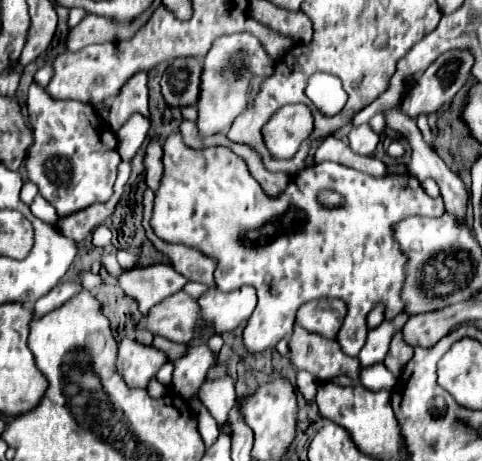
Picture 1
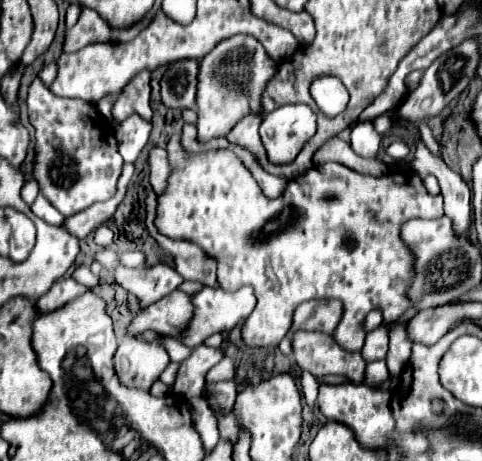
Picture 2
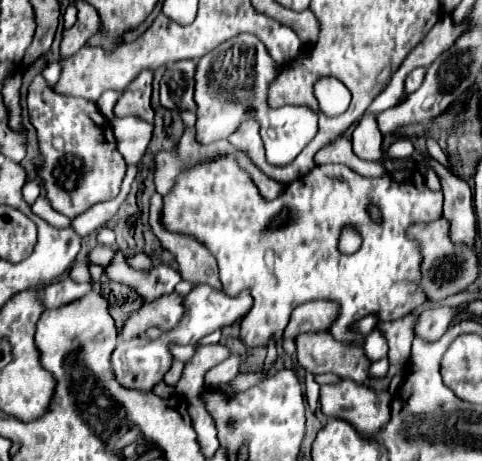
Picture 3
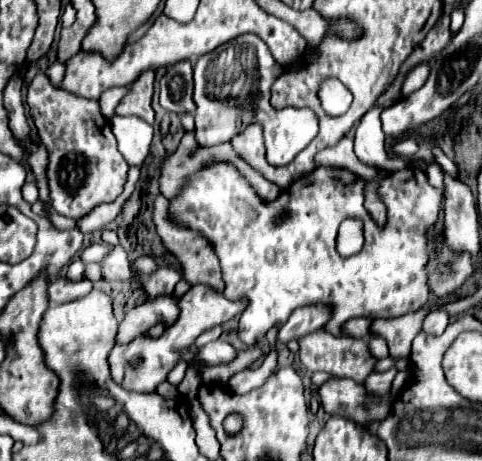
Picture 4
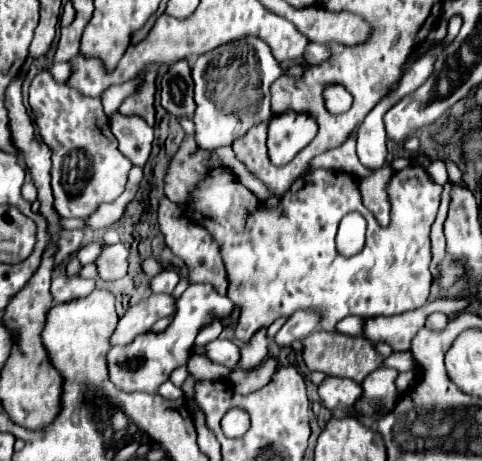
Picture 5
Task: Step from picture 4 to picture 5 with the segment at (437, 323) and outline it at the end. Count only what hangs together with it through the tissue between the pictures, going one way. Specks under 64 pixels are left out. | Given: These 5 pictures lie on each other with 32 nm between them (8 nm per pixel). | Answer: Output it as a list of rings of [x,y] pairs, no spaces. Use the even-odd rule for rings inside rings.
[[[434,312],[434,314],[430,314],[430,316],[426,318],[426,328],[428,328],[428,330],[436,330],[436,332],[440,332],[440,330],[444,330],[446,322],[448,322],[448,316],[446,316],[446,314],[442,314],[442,312]]]

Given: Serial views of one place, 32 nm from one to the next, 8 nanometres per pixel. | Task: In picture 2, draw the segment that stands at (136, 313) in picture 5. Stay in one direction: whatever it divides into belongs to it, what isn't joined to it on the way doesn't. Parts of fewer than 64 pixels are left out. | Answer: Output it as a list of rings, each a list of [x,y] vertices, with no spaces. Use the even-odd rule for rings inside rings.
[[[180,290],[172,292],[172,296],[164,296],[164,300],[158,300],[152,304],[152,308],[140,312],[130,328],[128,336],[138,336],[146,330],[156,330],[160,336],[168,338],[180,338],[182,332],[190,326],[194,318],[194,304],[192,298]]]

